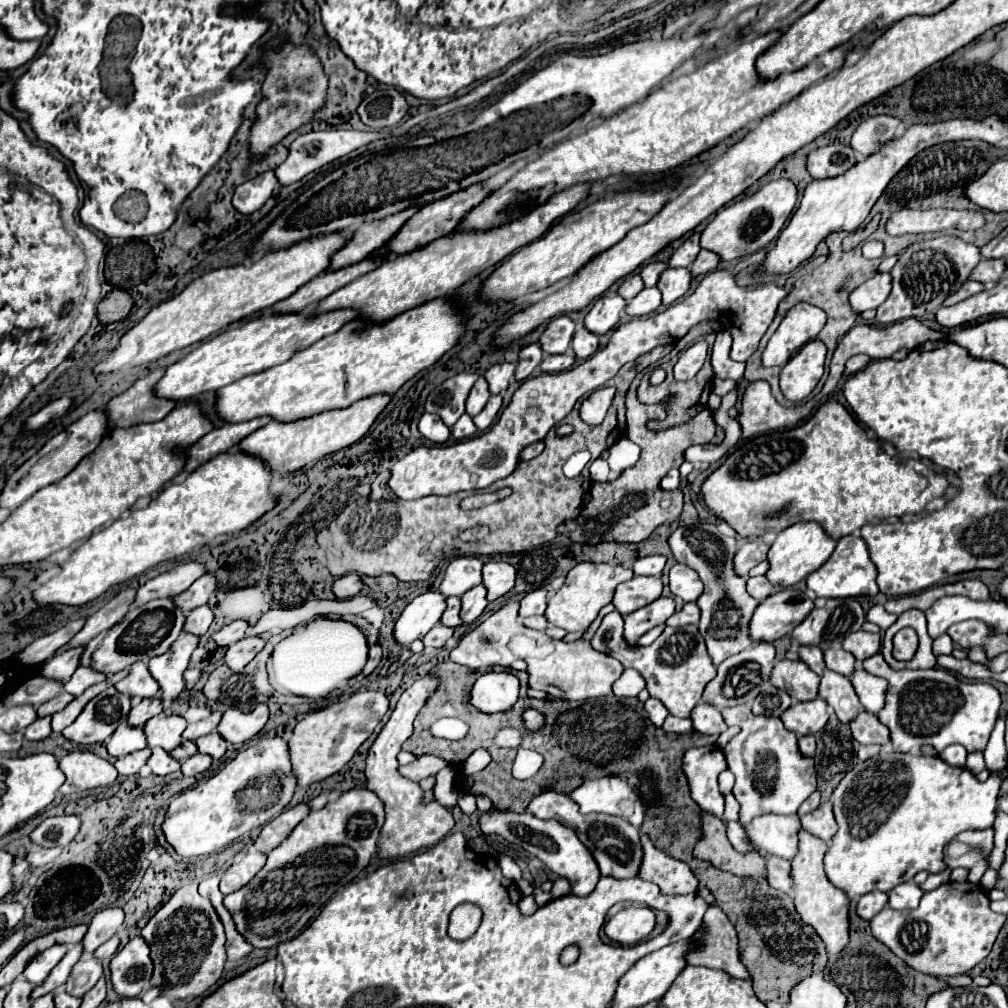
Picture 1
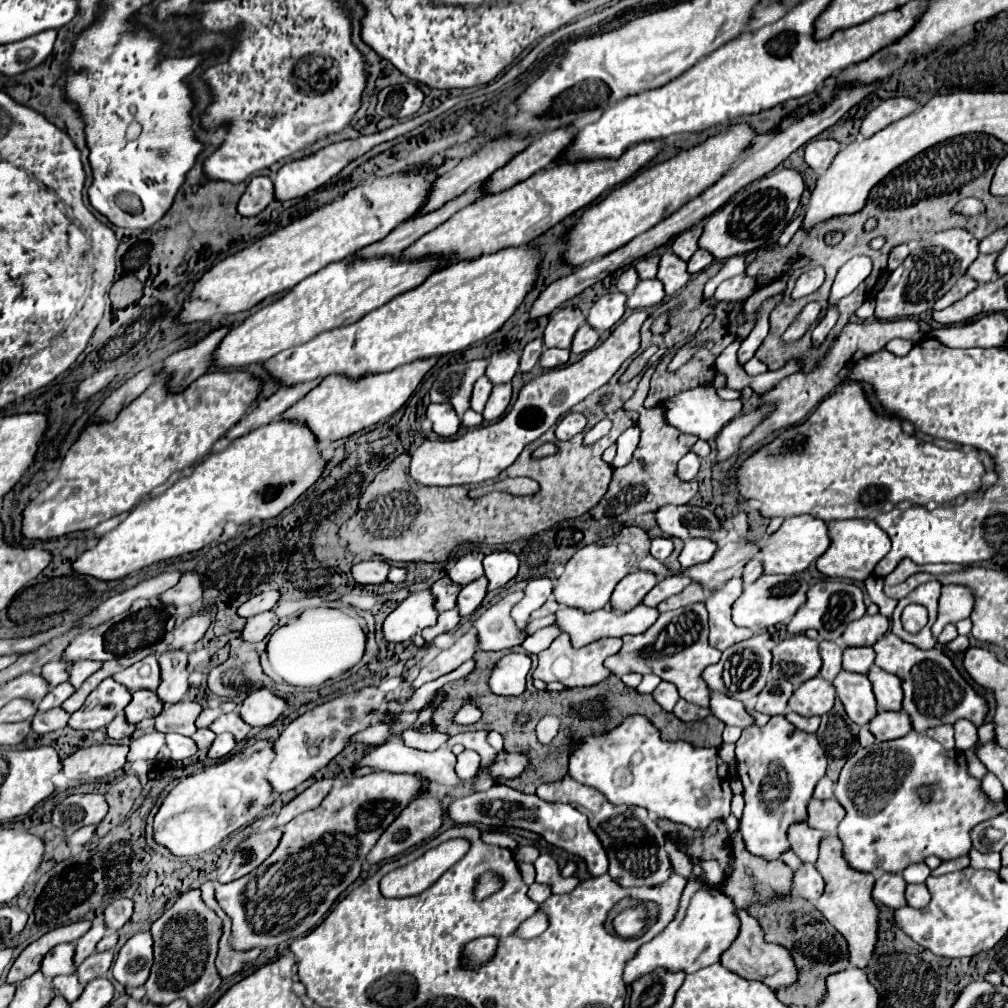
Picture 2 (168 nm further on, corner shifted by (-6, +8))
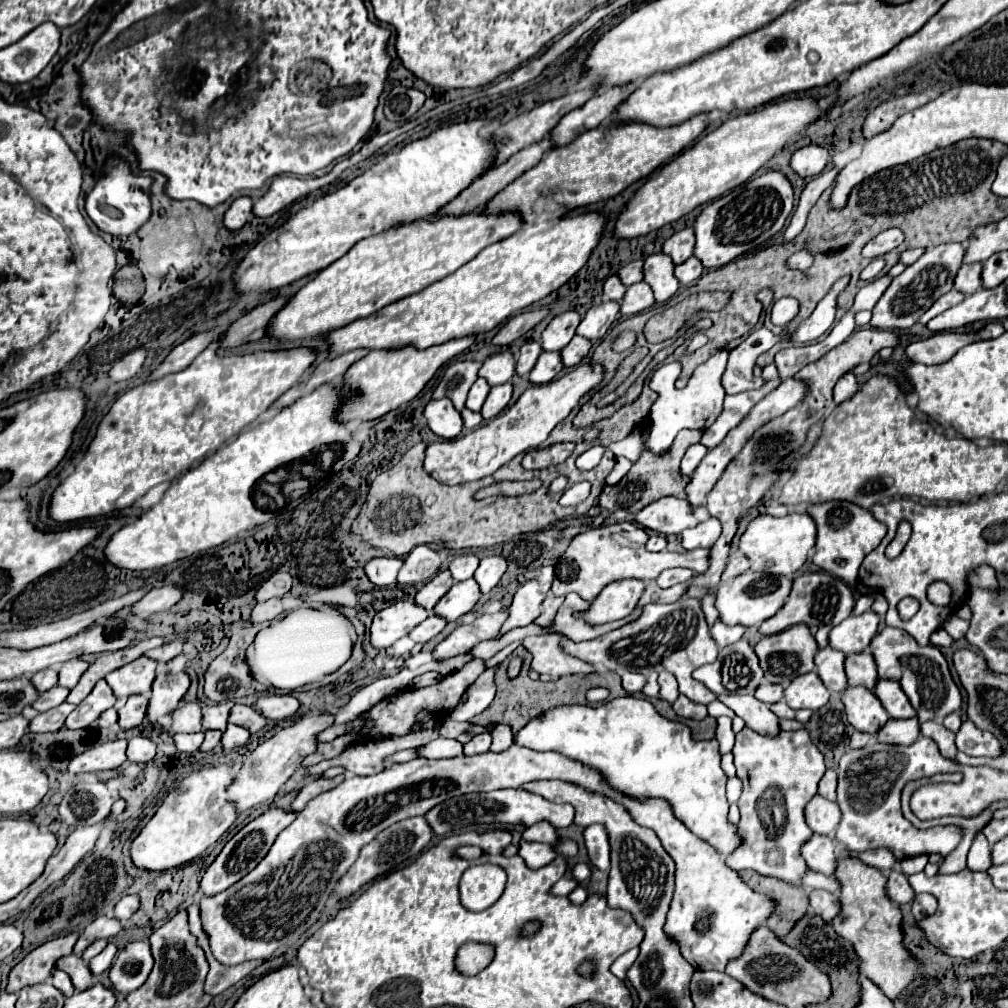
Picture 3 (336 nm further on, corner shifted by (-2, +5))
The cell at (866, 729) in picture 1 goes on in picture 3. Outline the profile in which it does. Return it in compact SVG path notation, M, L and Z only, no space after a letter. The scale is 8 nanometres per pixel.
M888 719L888 723L878 731L876 741L878 743L894 743L894 745L912 745L918 731L918 719Z

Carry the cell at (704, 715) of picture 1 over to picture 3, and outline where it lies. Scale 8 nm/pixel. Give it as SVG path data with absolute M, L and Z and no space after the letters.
M718 695L716 699L744 719L746 727L752 727L760 735L776 735L780 731L778 717L764 707L764 703L754 699L754 695Z

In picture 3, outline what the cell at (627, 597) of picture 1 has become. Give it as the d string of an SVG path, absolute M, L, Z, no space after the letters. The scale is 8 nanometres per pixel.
M622 579L622 581L610 583L592 601L592 607L588 613L584 613L584 619L588 623L608 623L608 621L628 617L632 609L638 605L638 599L644 593L644 587L646 583L640 579Z

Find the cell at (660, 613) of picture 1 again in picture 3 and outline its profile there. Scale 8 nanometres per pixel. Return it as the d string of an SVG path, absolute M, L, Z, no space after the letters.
M666 569L664 573L658 575L656 583L658 587L672 587L672 585L678 585L678 583L686 583L692 579L692 571L690 569Z

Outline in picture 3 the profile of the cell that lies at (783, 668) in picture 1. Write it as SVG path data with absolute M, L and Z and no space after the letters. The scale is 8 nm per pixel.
M794 625L794 627L778 633L778 635L764 637L754 649L756 649L756 655L760 659L764 679L770 683L778 683L786 689L788 683L792 683L792 679L796 679L798 675L810 673L814 669L814 655L818 651L818 643L810 635L806 625Z

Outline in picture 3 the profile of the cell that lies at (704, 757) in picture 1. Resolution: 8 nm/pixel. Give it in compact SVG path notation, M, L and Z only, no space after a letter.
M620 697L600 707L556 707L532 719L520 729L514 741L536 751L556 751L572 761L580 761L600 771L602 779L614 791L632 799L666 799L674 815L722 855L728 855L740 845L736 827L726 817L726 775L720 769L716 739L692 741L686 725L664 719L646 699Z

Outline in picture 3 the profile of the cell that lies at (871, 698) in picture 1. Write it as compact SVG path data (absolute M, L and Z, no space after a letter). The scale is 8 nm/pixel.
M880 679L880 683L876 683L876 687L874 687L874 695L880 699L882 707L888 711L888 715L892 719L908 719L908 717L916 715L916 711L906 701L906 695L896 681Z

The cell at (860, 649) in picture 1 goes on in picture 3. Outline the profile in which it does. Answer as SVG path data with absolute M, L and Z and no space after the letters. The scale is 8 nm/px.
M874 611L850 615L830 631L830 647L844 651L846 655L860 653L870 645L872 637L878 631L878 623L880 617Z

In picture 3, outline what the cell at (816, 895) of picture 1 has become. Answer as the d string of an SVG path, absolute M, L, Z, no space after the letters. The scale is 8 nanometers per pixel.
M848 855L848 859L838 857L836 879L840 879L840 915L832 919L834 931L854 945L854 951L860 959L858 971L876 983L886 997L896 999L896 995L912 983L912 977L918 971L918 963L902 947L900 931L900 909L886 897L886 875L874 867L864 867L860 859Z

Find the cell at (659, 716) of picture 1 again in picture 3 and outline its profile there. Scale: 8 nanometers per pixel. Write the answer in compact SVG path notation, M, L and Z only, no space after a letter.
M660 671L658 683L660 683L660 699L664 699L668 703L674 703L678 699L678 695L680 695L674 675L670 675L668 671Z

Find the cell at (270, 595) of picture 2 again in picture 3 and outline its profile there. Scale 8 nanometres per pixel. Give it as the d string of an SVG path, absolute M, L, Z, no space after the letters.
M274 573L268 581L262 583L262 587L256 591L256 601L268 601L272 597L284 597L292 587L290 573Z

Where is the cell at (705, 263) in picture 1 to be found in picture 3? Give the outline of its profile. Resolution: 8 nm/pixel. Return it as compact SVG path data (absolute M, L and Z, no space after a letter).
M690 257L690 259L686 259L682 265L678 265L678 267L676 267L674 275L678 277L680 285L688 287L688 285L692 285L692 283L702 275L702 271L704 271L704 267L700 265L700 259Z

